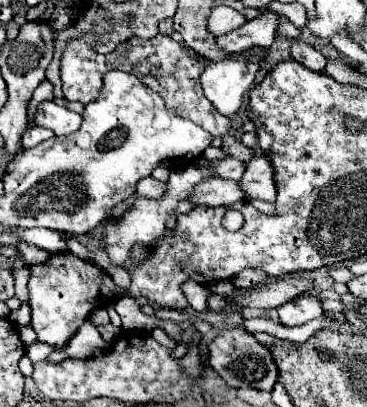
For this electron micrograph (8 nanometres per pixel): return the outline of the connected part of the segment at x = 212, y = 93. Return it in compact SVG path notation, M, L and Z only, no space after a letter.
M224 59L220 63L210 63L204 69L200 83L206 99L210 99L216 111L232 119L242 107L246 93L252 89L256 73L256 63L246 63L244 59Z

